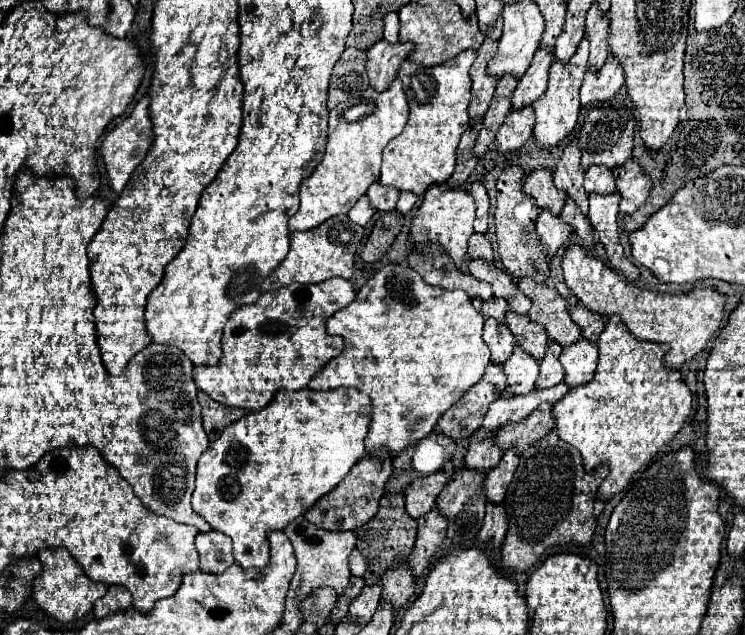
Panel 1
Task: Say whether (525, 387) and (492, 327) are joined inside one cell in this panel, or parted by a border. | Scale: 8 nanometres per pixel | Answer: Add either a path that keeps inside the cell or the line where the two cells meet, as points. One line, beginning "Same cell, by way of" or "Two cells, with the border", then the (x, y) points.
Two cells, with the border (503, 365), (503, 363), (507, 362), (508, 358), (512, 355), (512, 350), (514, 349), (514, 346), (517, 343)

